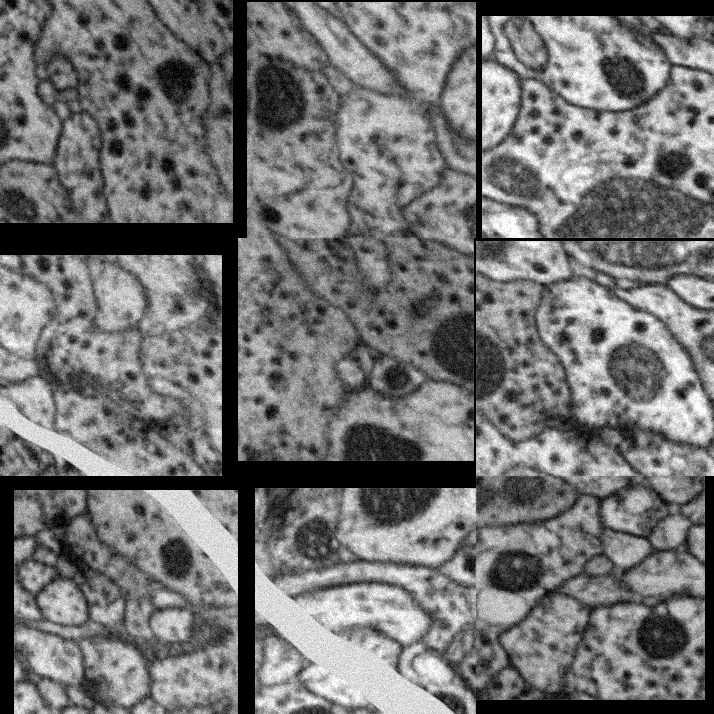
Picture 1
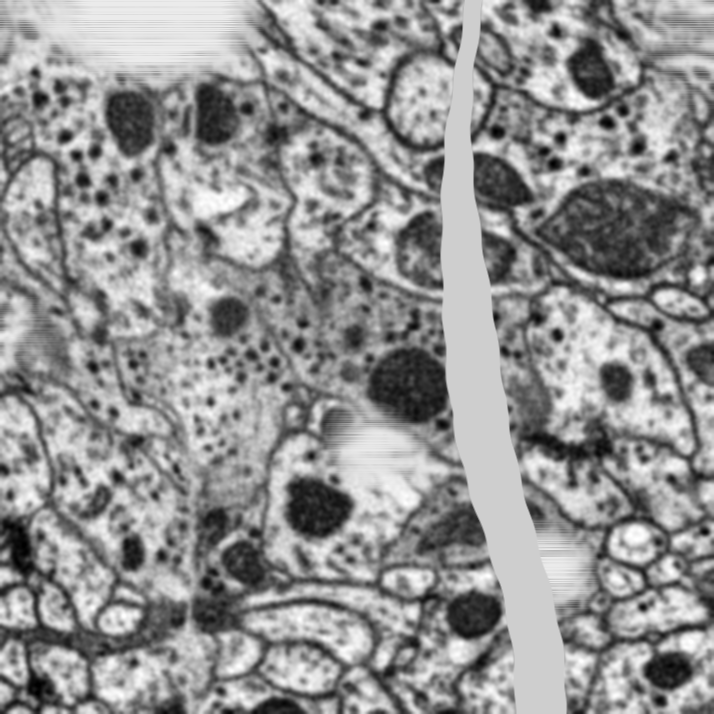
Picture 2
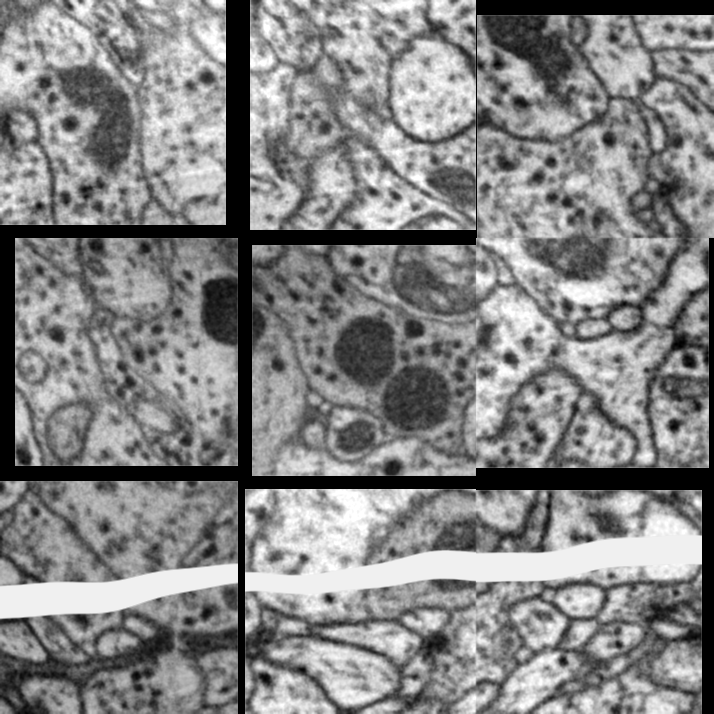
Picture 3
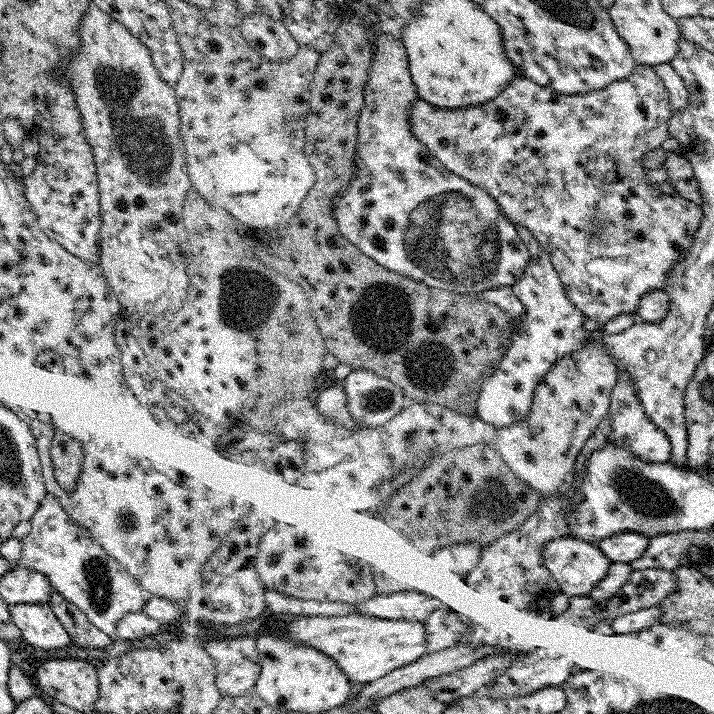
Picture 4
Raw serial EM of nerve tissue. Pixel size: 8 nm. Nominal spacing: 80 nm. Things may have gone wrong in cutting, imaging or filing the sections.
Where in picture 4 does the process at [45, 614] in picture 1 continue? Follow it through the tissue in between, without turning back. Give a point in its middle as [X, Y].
[40, 627]

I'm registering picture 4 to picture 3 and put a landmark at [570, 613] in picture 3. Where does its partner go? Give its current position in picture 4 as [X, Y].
[611, 557]

